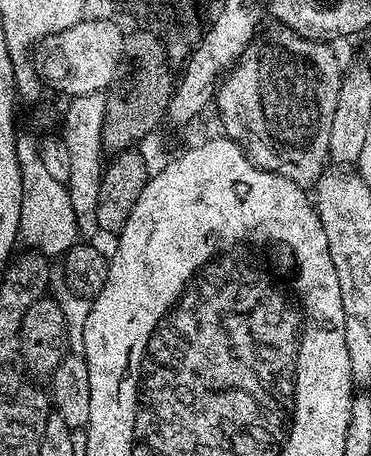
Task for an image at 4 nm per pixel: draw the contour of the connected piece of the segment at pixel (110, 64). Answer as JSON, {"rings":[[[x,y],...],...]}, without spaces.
{"rings":[[[81,19],[74,27],[44,38],[39,46],[38,72],[51,88],[53,85],[58,92],[68,93],[69,98],[107,90],[124,59],[125,36],[125,30],[120,30],[112,21]]]}

